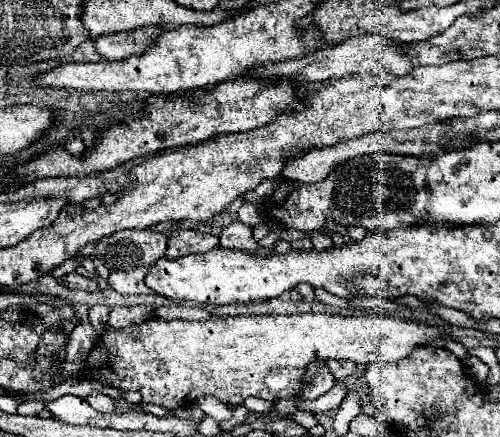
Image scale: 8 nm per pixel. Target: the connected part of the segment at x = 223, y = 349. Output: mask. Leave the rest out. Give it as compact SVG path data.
M296 314L296 316L234 316L206 322L168 320L150 317L128 328L108 328L90 356L84 362L82 374L86 380L100 380L118 390L136 390L142 394L144 404L158 404L166 408L180 408L194 404L198 398L210 394L224 404L242 404L248 396L264 400L292 398L302 388L306 366L316 358L328 360L352 360L356 364L394 362L406 358L416 346L424 346L430 340L444 336L438 328L428 328L418 322L394 320L390 316L330 316L330 314Z

